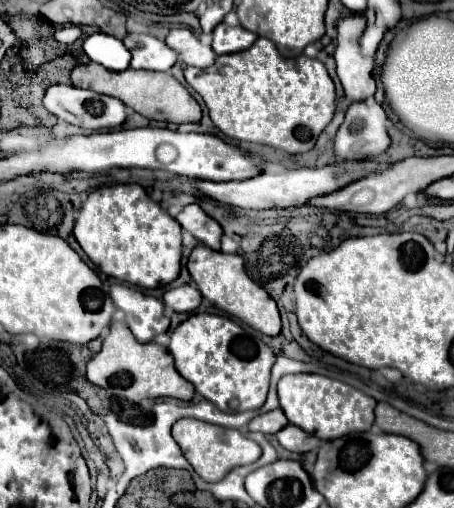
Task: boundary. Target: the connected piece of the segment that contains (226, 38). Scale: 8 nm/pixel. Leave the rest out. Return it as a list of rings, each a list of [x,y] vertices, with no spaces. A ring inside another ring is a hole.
[[[219,23],[213,29],[213,51],[217,55],[245,51],[247,47],[251,47],[255,43],[255,39],[257,39],[257,35],[243,29],[241,25],[229,27],[227,23]]]

